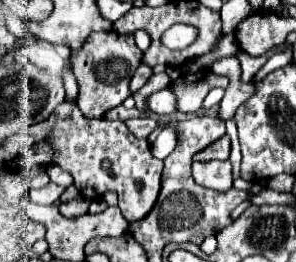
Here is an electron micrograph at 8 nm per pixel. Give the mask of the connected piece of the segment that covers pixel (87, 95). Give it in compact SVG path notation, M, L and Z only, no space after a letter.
M115 31L109 33L91 33L85 45L79 51L71 53L73 75L79 81L79 99L77 105L85 117L103 117L105 111L121 105L127 97L131 97L129 81L135 69L141 65L143 51L133 41L133 35L117 35Z

